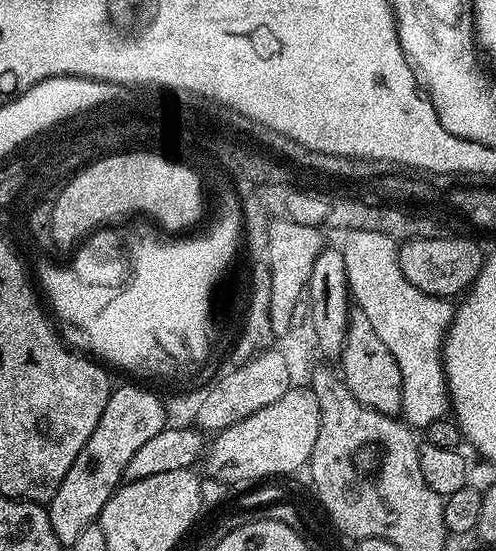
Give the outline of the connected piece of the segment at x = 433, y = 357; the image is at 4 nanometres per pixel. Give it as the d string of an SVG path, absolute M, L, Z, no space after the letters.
M377 231L347 232L345 234L346 245L346 270L348 271L348 283L350 284L351 298L356 302L357 308L368 315L376 335L388 346L388 351L396 359L400 367L400 379L402 380L402 412L407 425L434 425L442 416L447 416L451 408L450 393L446 390L446 372L442 366L442 343L446 340L446 333L450 330L450 324L454 318L455 306L445 297L433 297L404 277L398 262L399 246L388 235Z

